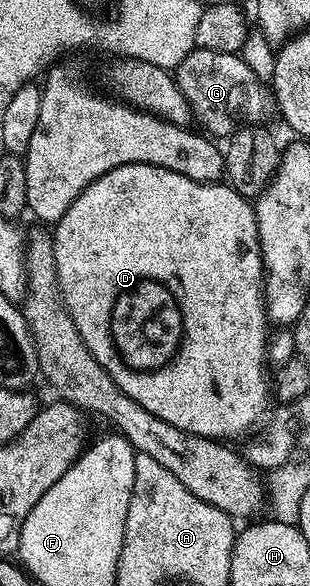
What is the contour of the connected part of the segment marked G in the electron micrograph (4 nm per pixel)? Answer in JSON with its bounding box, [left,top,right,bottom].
[176,48,268,138]

